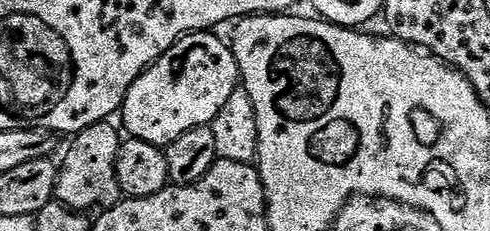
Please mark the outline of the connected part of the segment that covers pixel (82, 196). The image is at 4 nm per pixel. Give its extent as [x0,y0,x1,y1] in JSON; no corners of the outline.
[54,122,124,212]

